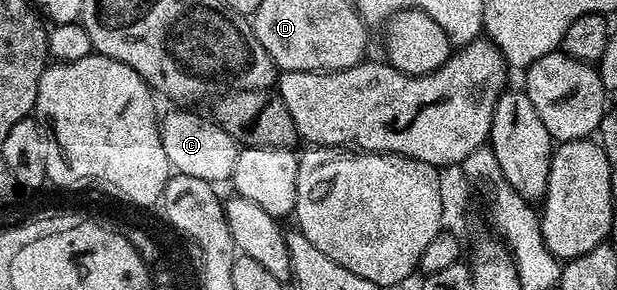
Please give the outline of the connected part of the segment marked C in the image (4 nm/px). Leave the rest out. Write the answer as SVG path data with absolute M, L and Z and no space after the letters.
M178 106L161 117L158 125L160 142L164 146L164 154L168 154L168 162L171 169L177 175L187 176L188 178L204 178L209 184L217 185L218 180L229 181L233 168L236 167L236 158L238 157L239 143L228 135L219 124L209 115L201 116L198 110L187 110L185 107Z

